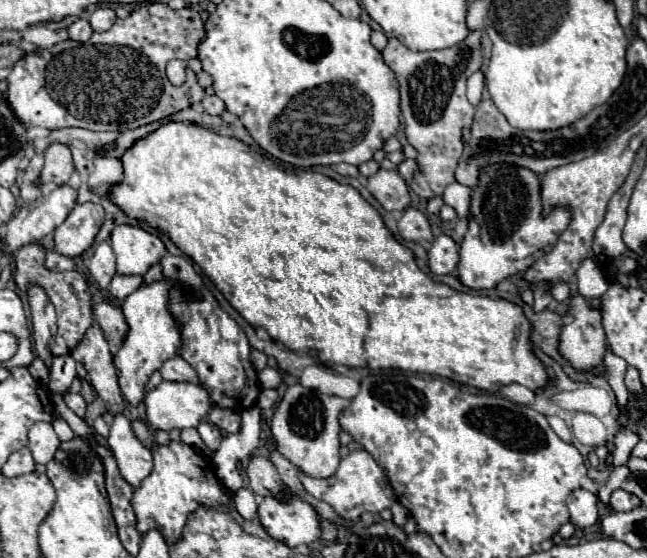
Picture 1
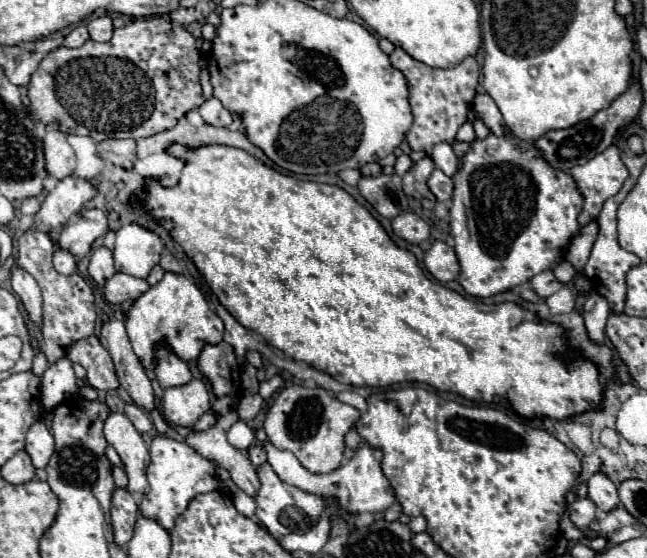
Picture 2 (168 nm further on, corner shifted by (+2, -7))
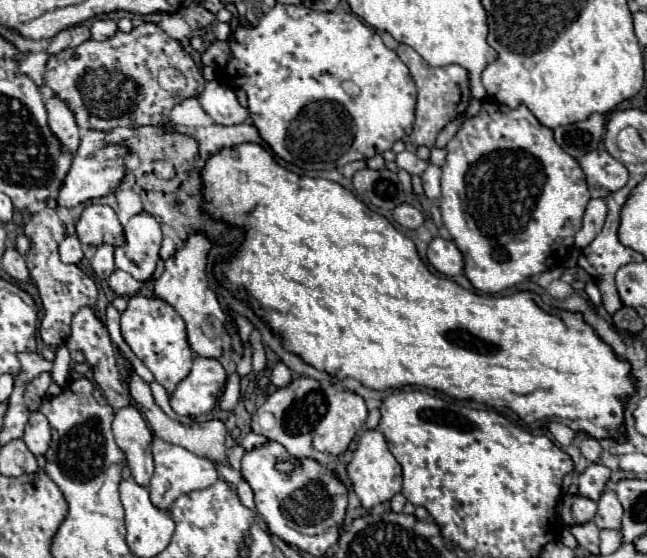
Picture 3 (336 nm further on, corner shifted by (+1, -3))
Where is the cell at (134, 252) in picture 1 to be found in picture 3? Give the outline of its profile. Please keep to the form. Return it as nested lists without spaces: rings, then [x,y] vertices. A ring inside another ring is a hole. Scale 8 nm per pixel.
[[[140,212],[124,226],[126,244],[116,248],[116,268],[128,272],[140,282],[148,282],[158,262],[158,250],[162,242],[160,222]]]

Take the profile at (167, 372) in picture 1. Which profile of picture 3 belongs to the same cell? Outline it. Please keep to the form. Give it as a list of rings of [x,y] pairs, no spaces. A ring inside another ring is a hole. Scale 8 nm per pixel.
[[[130,296],[128,306],[122,312],[122,338],[130,346],[130,350],[144,362],[144,366],[154,374],[156,382],[162,384],[168,396],[174,394],[180,380],[184,380],[192,368],[192,348],[186,336],[186,324],[180,314],[160,298],[146,296]]]

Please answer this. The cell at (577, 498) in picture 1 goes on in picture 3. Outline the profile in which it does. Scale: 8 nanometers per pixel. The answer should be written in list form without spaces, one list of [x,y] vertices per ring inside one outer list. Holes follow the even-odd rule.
[[[564,494],[560,502],[560,518],[564,524],[586,524],[596,516],[596,502],[580,494]]]

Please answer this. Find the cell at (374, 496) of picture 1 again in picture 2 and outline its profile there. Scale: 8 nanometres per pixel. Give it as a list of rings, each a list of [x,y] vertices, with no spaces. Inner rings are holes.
[[[269,442],[265,444],[265,450],[267,450],[267,456],[269,456],[271,468],[277,472],[277,476],[283,482],[297,486],[299,490],[309,492],[309,494],[317,494],[317,496],[323,496],[323,498],[335,498],[339,502],[339,506],[349,514],[385,512],[395,502],[395,492],[393,492],[389,480],[385,478],[385,474],[381,470],[381,452],[367,446],[367,444],[363,444],[347,464],[339,466],[337,470],[333,470],[329,474],[311,474],[309,470],[305,470],[299,464],[299,460],[291,452],[281,452]]]

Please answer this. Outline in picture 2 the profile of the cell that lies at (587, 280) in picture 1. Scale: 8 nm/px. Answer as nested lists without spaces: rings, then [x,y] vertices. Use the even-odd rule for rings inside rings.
[[[591,222],[585,228],[581,228],[581,232],[571,240],[571,244],[567,248],[565,258],[573,264],[573,268],[577,270],[579,276],[583,274],[583,266],[587,264],[587,256],[591,252],[591,246],[595,242],[595,236],[597,236],[597,224]]]

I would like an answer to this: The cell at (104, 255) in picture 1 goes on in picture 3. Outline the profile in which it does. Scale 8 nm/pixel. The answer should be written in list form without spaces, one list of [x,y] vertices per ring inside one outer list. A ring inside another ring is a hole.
[[[100,244],[90,264],[92,264],[92,270],[96,272],[98,278],[108,280],[108,276],[116,270],[116,266],[114,266],[114,246]]]

